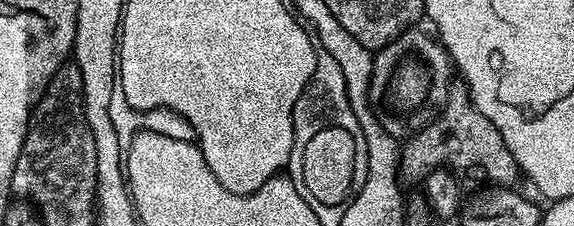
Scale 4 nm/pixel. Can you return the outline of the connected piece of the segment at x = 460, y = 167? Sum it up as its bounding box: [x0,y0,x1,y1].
[400,82,521,188]

